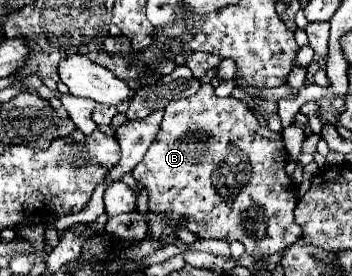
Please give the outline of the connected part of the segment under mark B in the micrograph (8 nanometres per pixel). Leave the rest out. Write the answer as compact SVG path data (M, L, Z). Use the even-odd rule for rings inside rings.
M202 83L198 93L186 99L170 101L164 109L164 121L158 137L152 141L144 159L134 167L132 175L136 181L144 183L150 191L150 211L170 213L174 221L182 215L188 217L186 229L204 239L226 239L240 241L246 253L260 257L270 257L272 253L290 247L302 237L300 225L294 219L294 207L298 203L292 179L286 169L286 147L280 133L260 127L258 119L246 105L236 97L216 97L210 83Z

